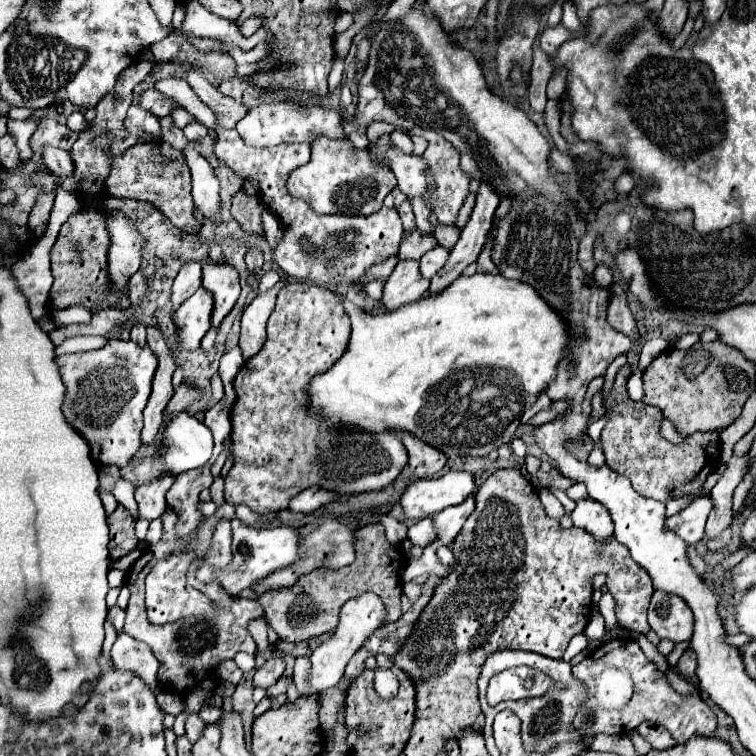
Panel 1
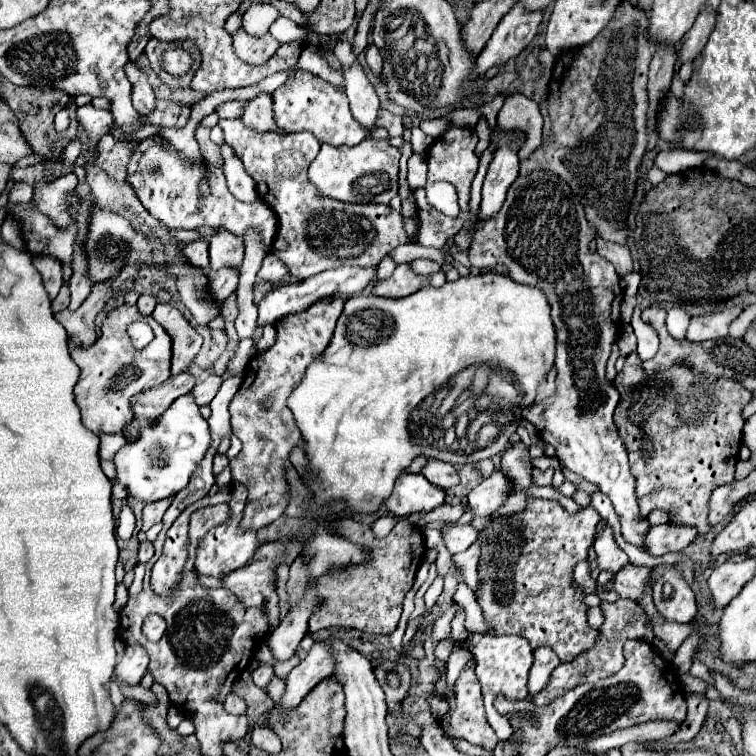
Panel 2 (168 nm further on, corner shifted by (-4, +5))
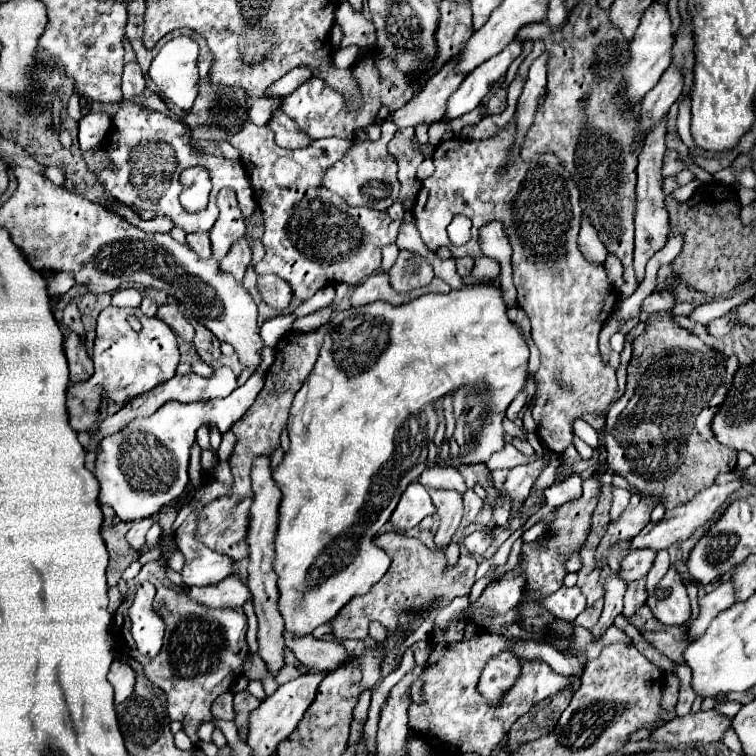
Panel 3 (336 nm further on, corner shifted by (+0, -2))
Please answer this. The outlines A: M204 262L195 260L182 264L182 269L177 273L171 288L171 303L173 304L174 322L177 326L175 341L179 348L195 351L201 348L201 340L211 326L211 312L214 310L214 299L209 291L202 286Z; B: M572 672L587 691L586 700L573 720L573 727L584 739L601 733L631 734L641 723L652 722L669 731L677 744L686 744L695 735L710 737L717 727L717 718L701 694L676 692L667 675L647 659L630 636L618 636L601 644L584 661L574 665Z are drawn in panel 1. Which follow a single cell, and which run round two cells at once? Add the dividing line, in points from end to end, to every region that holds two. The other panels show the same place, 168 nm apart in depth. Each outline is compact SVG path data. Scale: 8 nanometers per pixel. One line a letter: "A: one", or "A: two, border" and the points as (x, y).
A: two, border (201, 286), (187, 298), (174, 309)
B: one

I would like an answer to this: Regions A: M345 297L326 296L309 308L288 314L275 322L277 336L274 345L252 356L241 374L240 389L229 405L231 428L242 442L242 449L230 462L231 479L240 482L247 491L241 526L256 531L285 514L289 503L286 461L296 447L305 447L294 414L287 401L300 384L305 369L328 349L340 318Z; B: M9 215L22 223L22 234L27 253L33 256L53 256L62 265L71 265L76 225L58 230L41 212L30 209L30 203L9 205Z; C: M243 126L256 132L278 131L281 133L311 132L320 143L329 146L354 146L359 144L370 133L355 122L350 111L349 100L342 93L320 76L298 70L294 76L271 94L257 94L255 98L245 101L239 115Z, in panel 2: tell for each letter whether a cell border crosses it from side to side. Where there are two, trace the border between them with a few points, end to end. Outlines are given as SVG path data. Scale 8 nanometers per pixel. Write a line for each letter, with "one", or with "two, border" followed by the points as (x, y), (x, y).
A: one
B: one
C: two, border (271, 95), (270, 110), (273, 114), (274, 127), (276, 129)

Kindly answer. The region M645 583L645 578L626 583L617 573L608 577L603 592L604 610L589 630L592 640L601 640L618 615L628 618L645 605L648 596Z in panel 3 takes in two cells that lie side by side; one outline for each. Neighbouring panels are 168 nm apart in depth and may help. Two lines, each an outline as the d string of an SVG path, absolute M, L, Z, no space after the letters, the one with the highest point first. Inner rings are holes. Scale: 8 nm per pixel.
M617 573L608 577L603 592L604 610L598 621L589 630L592 640L601 640L616 617L623 614L623 598L626 589L627 583Z
M645 578L627 583L627 589L623 598L623 615L626 618L634 614L641 605L645 605L648 596L645 583Z

